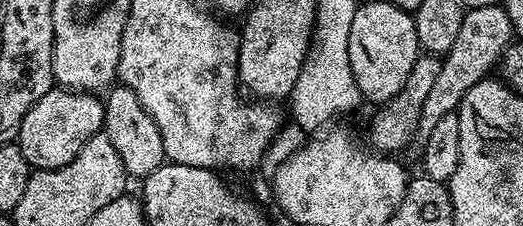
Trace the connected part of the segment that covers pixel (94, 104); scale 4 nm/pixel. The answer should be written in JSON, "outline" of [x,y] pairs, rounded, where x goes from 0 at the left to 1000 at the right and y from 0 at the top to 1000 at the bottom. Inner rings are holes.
{"outline":[[[107,381],[98,394],[94,416],[86,416],[86,434],[78,434],[59,473],[55,504],[40,540],[33,650],[40,664],[40,681],[48,681],[61,748],[132,735],[132,717],[140,717],[140,699],[147,699],[155,655],[187,584],[197,580],[197,465],[199,447],[187,420],[153,416],[119,381]]]}

